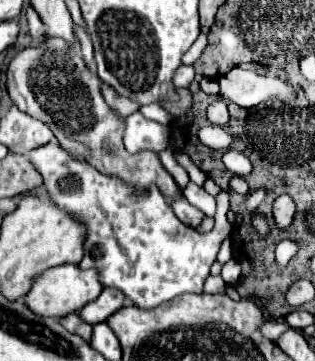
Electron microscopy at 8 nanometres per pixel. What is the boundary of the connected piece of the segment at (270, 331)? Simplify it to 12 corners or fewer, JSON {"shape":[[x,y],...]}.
{"shape":[[265,320],[261,334],[265,338],[279,338],[289,326],[277,320]]}

